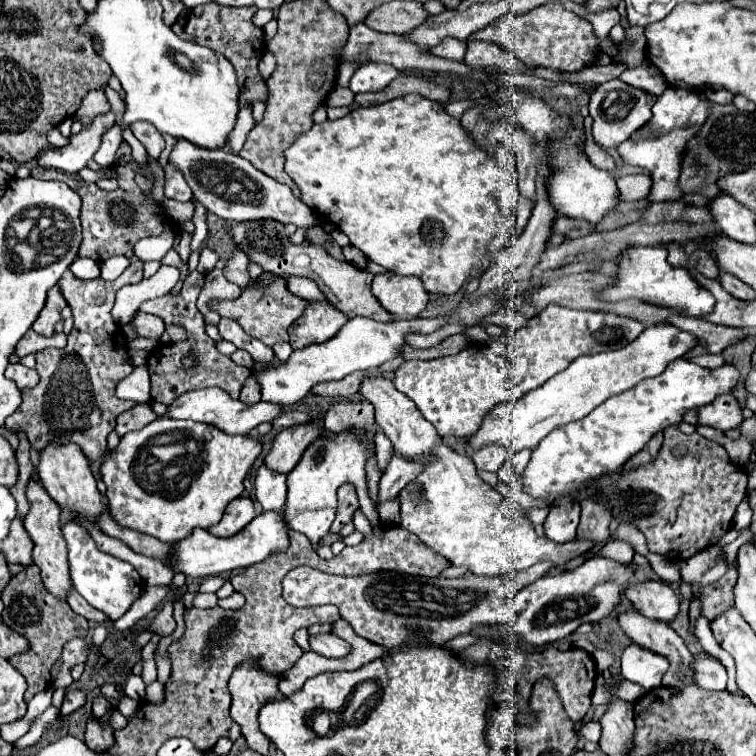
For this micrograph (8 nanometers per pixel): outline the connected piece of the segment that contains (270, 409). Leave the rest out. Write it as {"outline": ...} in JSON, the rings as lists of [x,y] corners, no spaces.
{"outline":[[[204,388],[204,390],[192,390],[182,394],[172,406],[168,406],[168,416],[170,418],[180,418],[180,420],[196,420],[196,422],[206,422],[216,428],[220,428],[226,434],[248,434],[252,432],[260,422],[272,422],[280,412],[280,404],[272,402],[258,402],[256,406],[248,406],[240,400],[232,400],[224,390],[220,388]]]}

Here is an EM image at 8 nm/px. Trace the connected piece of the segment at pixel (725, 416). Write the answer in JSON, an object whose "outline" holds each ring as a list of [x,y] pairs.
{"outline":[[[730,392],[724,396],[716,396],[716,400],[712,400],[712,404],[698,408],[696,414],[698,414],[698,424],[712,426],[722,432],[730,430],[730,428],[738,428],[744,420],[740,406]]]}

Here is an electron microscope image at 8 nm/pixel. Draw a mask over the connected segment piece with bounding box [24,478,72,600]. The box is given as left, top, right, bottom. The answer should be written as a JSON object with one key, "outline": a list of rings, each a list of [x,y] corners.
{"outline":[[[30,478],[28,488],[26,488],[26,498],[30,502],[30,510],[24,516],[24,528],[34,544],[32,550],[32,560],[34,564],[42,570],[42,580],[44,586],[58,596],[60,600],[64,600],[64,592],[68,592],[72,588],[70,582],[70,574],[68,574],[68,560],[66,560],[66,542],[62,538],[60,532],[60,508],[56,506],[56,502],[48,496],[48,492],[42,488],[42,484],[34,478]]]}

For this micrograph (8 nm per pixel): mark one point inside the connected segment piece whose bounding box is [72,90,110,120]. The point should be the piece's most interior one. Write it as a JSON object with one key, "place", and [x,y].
{"place":[94,102]}

